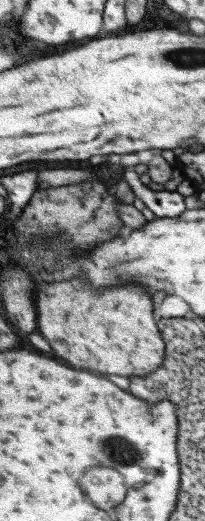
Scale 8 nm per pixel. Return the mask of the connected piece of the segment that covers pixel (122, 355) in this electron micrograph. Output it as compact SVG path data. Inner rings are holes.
M81 278L51 284L37 300L37 326L41 336L49 340L53 354L61 360L67 358L67 364L79 370L143 379L163 364L165 346L155 326L153 302L137 286L97 294Z

